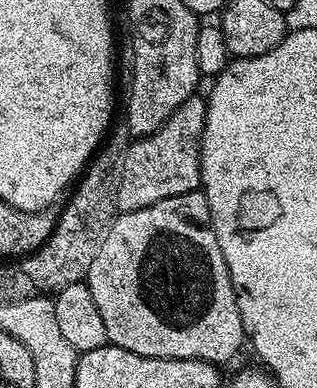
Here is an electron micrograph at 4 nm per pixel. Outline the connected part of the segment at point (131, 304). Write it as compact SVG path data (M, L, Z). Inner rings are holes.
M197 190L195 192L187 192L186 194L178 194L170 198L162 198L162 202L154 202L154 206L146 206L142 210L134 210L133 212L119 213L107 225L106 231L103 233L102 239L96 250L96 257L94 262L90 262L90 270L86 277L86 283L90 294L94 294L94 302L98 306L98 310L102 314L102 322L106 325L106 334L108 335L108 343L116 344L122 350L130 350L139 356L149 356L150 358L166 358L167 360L209 360L211 364L217 366L223 365L223 360L232 360L240 352L240 347L245 347L246 337L244 334L244 327L242 326L242 314L238 310L238 302L234 294L234 286L230 282L230 274L226 270L226 258L222 258L222 250L218 246L218 238L212 229L212 219L210 218L210 206L206 202L203 191Z

